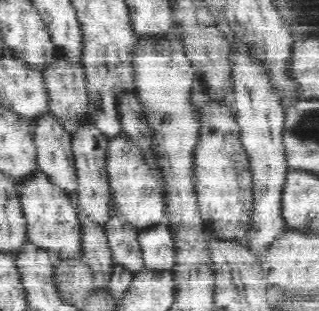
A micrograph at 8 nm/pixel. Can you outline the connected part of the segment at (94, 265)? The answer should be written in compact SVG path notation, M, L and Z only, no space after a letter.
M82 216L83 222L83 255L81 259L94 270L97 290L105 290L111 282L115 262L109 246L107 235L103 228L91 223Z

